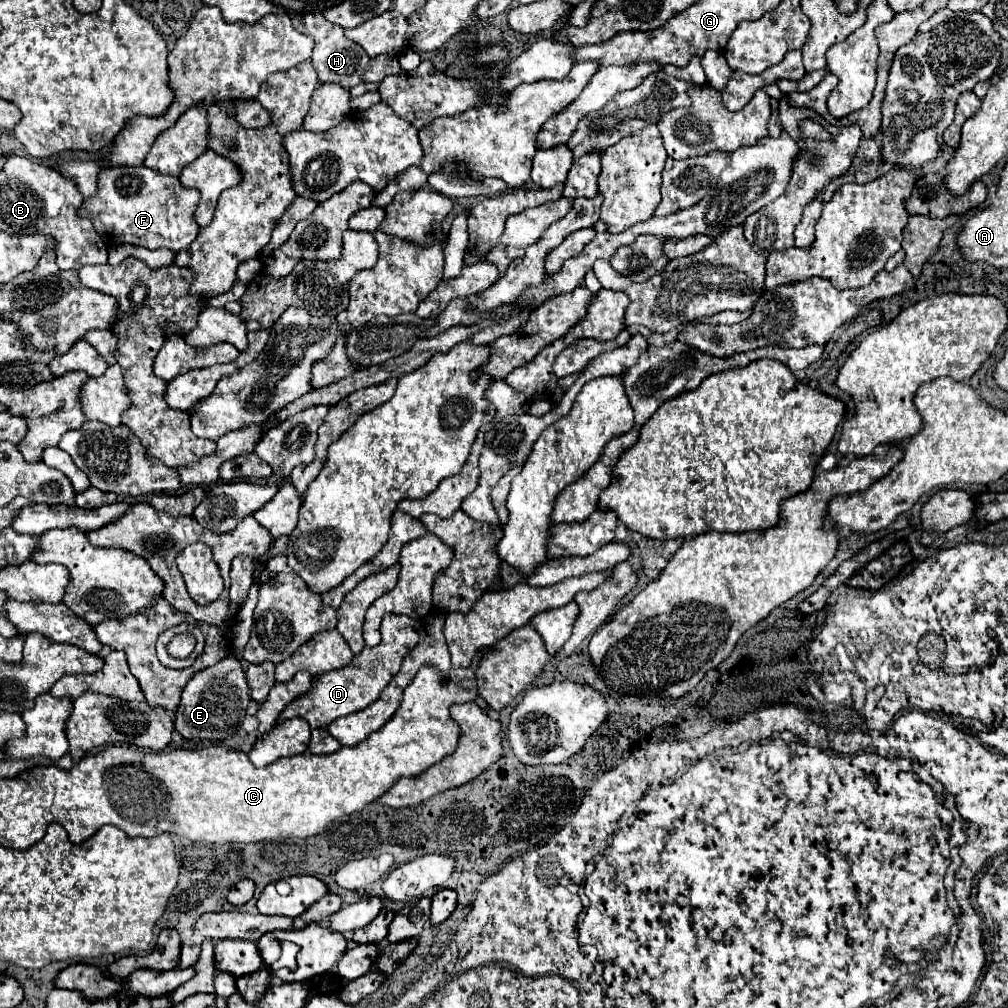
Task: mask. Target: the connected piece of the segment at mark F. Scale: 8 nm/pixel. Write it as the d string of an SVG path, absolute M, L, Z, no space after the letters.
M144 165L140 167L106 167L98 173L98 191L88 197L78 215L94 223L96 233L108 245L132 243L148 249L188 249L198 235L194 221L194 209L198 205L200 191L186 189L178 177L166 177Z

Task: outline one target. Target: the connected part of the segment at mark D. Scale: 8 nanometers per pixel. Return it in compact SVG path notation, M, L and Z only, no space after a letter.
M390 615L390 617L384 617L380 631L382 631L382 641L376 645L376 649L362 649L362 653L354 655L350 665L316 677L314 689L304 697L298 697L296 701L292 701L284 709L278 721L302 717L310 723L312 729L318 729L318 727L328 727L338 717L356 713L368 707L370 703L374 703L380 697L380 691L400 671L404 655L410 649L414 649L414 645L418 643L418 621L406 615Z

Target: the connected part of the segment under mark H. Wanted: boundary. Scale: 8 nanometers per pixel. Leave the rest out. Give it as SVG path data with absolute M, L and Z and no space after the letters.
M308 13L308 15L298 15L292 19L294 29L298 29L300 33L306 33L310 37L314 37L314 53L312 53L312 61L318 73L318 79L322 83L340 83L342 87L350 89L362 81L370 83L380 83L386 75L392 73L402 73L400 63L396 57L386 57L386 55L378 55L378 57L368 57L368 53L362 53L362 47L354 41L348 41L344 37L344 29L336 23L330 23L324 19L322 13Z

